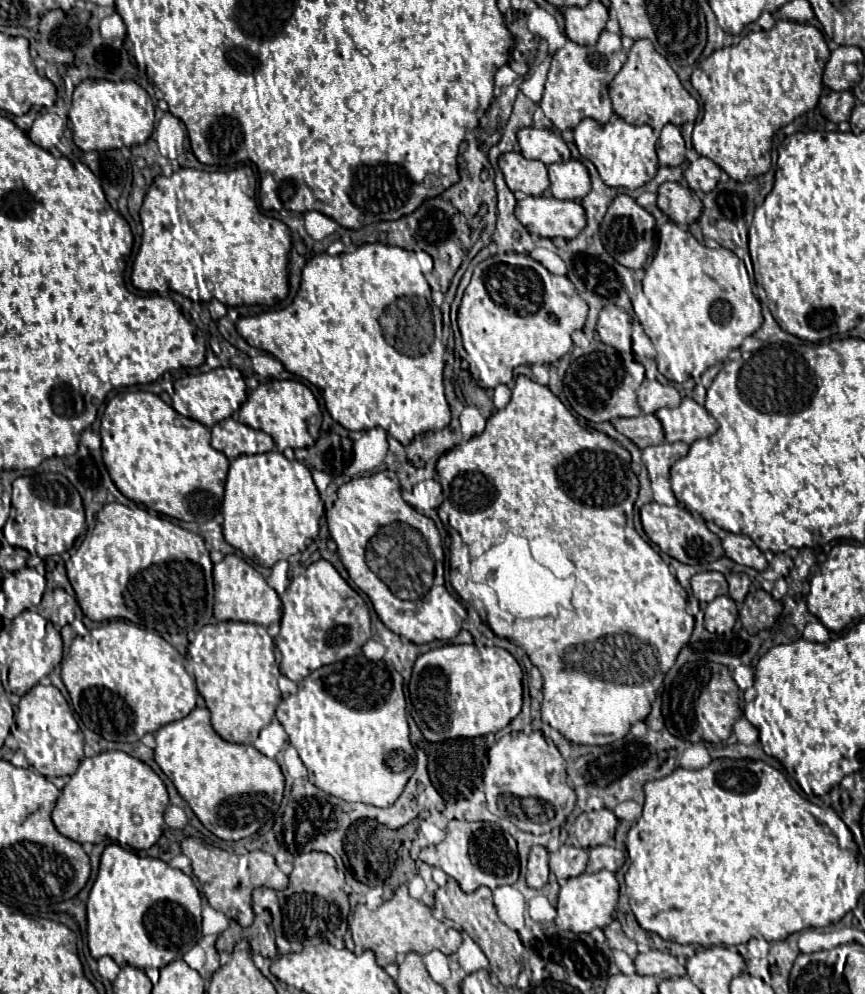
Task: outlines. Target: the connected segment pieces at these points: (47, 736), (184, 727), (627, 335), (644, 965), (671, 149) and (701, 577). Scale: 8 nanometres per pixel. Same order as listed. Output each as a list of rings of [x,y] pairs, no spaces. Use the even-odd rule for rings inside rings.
[[[37,684],[31,688],[19,702],[15,724],[19,750],[25,754],[27,762],[45,778],[55,776],[71,776],[83,756],[83,732],[79,730],[77,720],[73,718],[73,711],[63,694],[55,686],[41,686]]]
[[[195,708],[183,720],[171,722],[155,732],[155,762],[165,776],[175,784],[181,798],[189,804],[201,824],[221,840],[241,840],[255,834],[279,808],[285,788],[285,778],[275,760],[263,756],[253,746],[225,742],[213,728],[207,708]]]
[[[609,304],[609,308],[601,310],[597,334],[603,344],[615,348],[617,352],[631,352],[631,316],[615,304]]]
[[[649,950],[647,954],[639,954],[635,958],[635,968],[637,968],[637,974],[649,974],[657,978],[685,976],[685,968],[677,962],[675,956],[659,950]]]
[[[667,124],[661,130],[657,145],[656,152],[658,160],[665,166],[681,166],[685,160],[685,142],[683,136],[679,132],[679,128],[675,128],[673,124]]]
[[[701,572],[691,578],[691,588],[699,602],[711,602],[715,596],[727,594],[727,580],[721,572]]]

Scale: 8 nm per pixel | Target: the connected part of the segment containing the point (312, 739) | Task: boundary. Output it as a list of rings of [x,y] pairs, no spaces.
[[[363,654],[313,670],[299,682],[299,690],[277,706],[277,720],[307,766],[309,782],[341,800],[387,808],[399,798],[407,780],[415,772],[417,758],[409,742],[403,678],[397,670],[389,670],[383,662],[371,662]]]

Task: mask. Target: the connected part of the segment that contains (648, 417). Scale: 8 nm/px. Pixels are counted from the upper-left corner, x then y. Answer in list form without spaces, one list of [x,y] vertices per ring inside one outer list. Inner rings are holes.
[[[641,414],[635,418],[613,418],[611,424],[617,428],[617,432],[627,436],[641,450],[665,442],[661,422],[655,414]]]

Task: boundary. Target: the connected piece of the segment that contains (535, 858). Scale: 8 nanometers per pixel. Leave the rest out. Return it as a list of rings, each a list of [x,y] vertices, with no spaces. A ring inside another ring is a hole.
[[[533,846],[527,866],[527,886],[541,888],[549,878],[549,852],[543,846]]]

